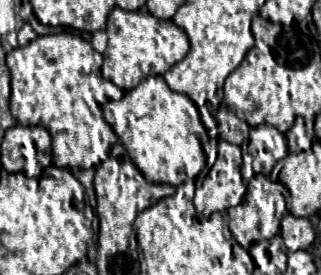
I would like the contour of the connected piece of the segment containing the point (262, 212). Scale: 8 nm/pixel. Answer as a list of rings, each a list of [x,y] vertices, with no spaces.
[[[255,174],[247,185],[244,201],[238,207],[228,209],[228,225],[234,240],[244,249],[260,239],[270,239],[279,233],[280,223],[287,213],[286,199],[290,193],[279,181],[272,181],[268,176]]]

